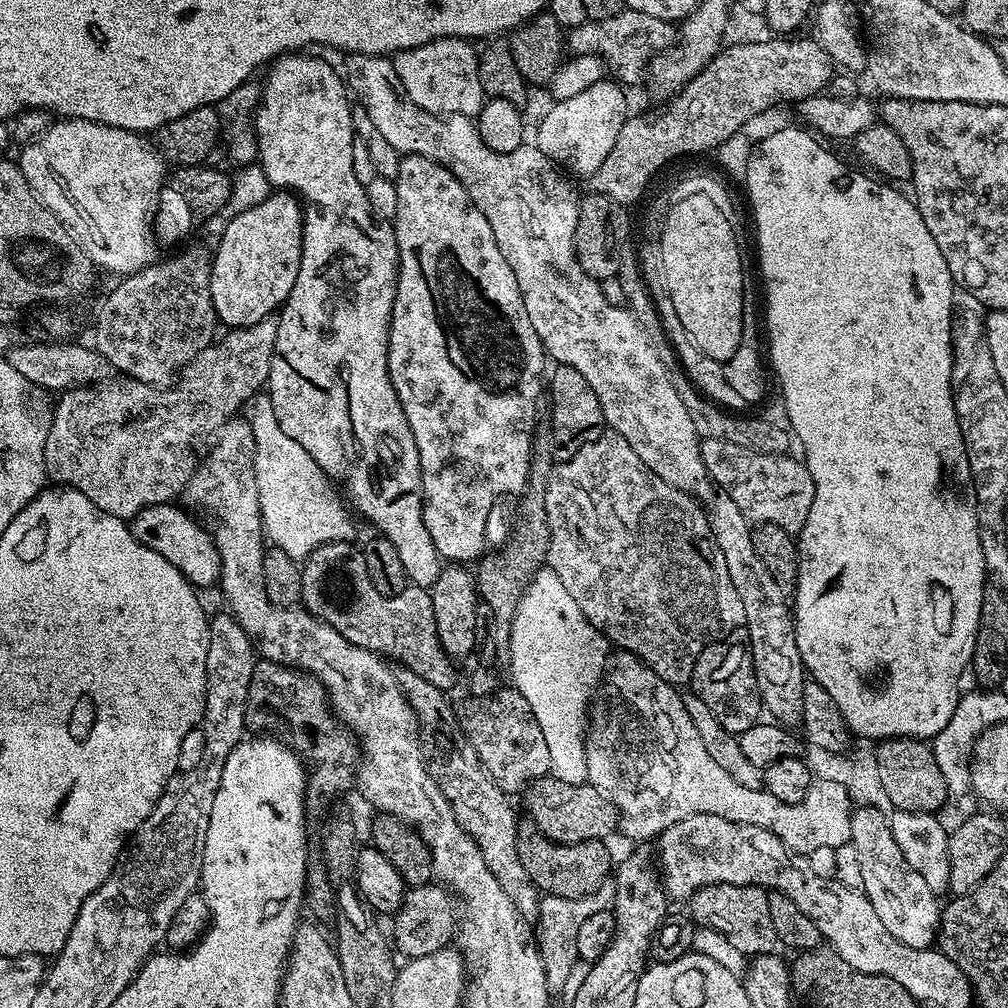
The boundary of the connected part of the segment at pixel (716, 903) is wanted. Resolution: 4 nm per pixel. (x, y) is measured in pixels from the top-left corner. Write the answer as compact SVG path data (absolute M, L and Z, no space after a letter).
M707 884L686 902L686 912L699 927L726 934L731 944L746 958L766 956L777 951L774 922L770 922L768 892L757 884Z

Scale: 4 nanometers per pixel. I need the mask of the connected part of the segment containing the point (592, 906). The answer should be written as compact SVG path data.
M606 886L601 891L591 892L591 894L584 895L582 898L561 898L558 895L543 895L541 897L536 915L536 922L538 922L536 941L537 947L540 949L540 958L544 963L549 991L556 992L567 984L575 964L578 964L579 961L577 954L579 927L586 922L586 919L590 918L591 914L609 909L611 896L612 888Z

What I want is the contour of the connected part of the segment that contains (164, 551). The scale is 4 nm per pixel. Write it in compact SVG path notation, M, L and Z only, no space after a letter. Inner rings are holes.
M175 503L155 504L144 508L132 517L130 527L134 538L150 550L162 554L181 574L192 583L193 588L203 590L217 583L220 578L220 555L212 540L212 533L207 527L199 524L197 517L183 507L175 508Z

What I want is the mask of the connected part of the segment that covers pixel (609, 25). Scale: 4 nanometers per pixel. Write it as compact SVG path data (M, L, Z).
M624 8L618 14L614 14L614 18L587 19L577 28L567 29L566 48L574 56L600 57L606 62L611 75L613 72L612 76L617 81L628 85L638 83L640 76L642 80L653 58L671 48L677 39L678 28L673 21L654 18L651 14L642 14L642 10Z

